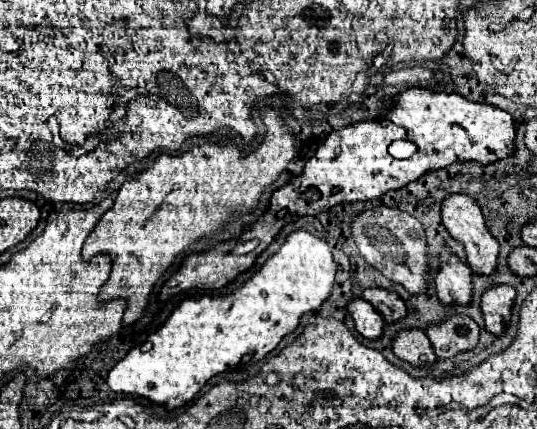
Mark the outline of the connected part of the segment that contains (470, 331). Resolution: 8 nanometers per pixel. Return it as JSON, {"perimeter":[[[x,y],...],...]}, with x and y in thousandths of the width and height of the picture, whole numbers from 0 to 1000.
{"perimeter":[[[845,734],[819,758],[797,762],[793,781],[804,795],[816,837],[838,837],[890,804],[894,762],[868,734]]]}

